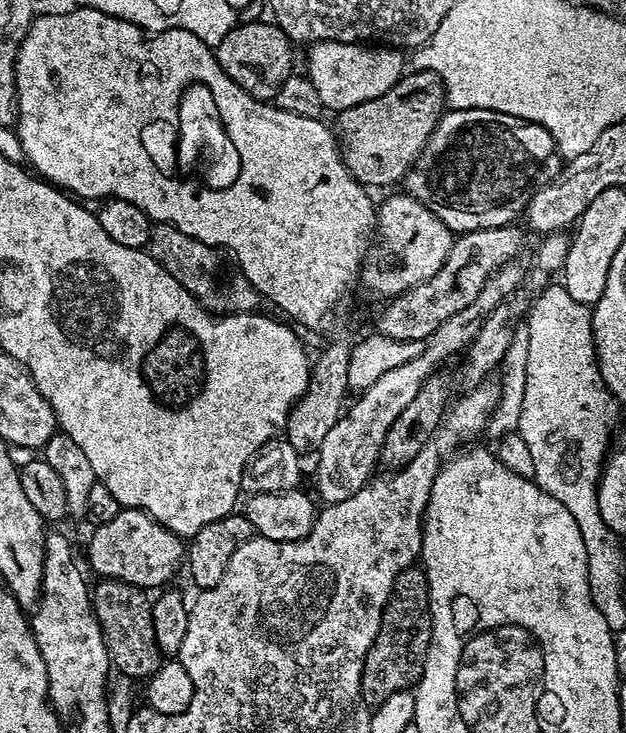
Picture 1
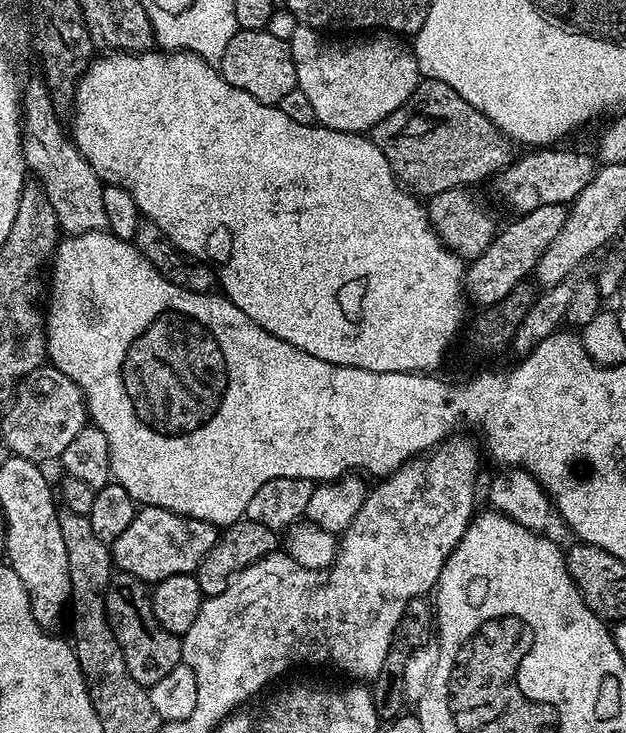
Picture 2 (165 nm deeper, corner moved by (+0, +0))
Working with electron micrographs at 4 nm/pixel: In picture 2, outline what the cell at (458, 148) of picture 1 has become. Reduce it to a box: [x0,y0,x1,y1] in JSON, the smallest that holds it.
[494,146,598,213]

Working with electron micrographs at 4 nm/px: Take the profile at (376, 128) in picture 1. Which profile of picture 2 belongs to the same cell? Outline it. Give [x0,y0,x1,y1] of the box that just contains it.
[370,78,514,198]

